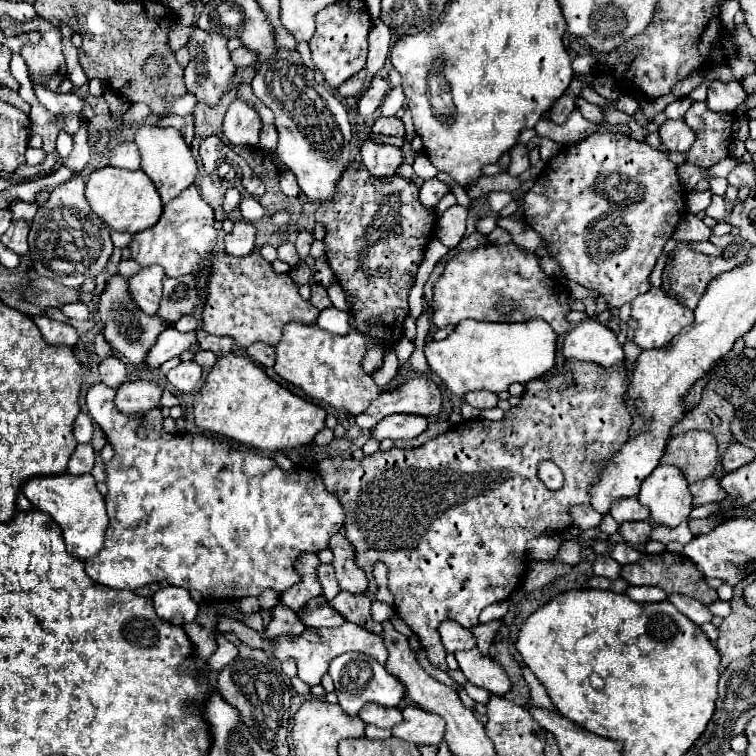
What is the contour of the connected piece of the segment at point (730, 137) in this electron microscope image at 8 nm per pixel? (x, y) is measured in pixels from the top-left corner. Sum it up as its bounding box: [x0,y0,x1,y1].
[684,103,734,169]

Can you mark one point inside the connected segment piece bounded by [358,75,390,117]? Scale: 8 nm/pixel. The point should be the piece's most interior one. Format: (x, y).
(373, 96)

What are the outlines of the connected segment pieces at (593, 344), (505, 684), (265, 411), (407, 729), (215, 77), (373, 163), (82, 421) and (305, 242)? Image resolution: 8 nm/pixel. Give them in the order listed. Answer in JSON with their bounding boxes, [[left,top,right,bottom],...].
[[562,319,624,369],[456,647,510,697],[194,353,326,453],[392,707,444,745],[184,27,236,107],[360,141,402,179],[74,413,94,443],[296,231,314,261]]

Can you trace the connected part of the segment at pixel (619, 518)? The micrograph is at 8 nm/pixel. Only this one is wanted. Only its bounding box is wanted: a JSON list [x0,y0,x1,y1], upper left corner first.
[610,497,650,523]

